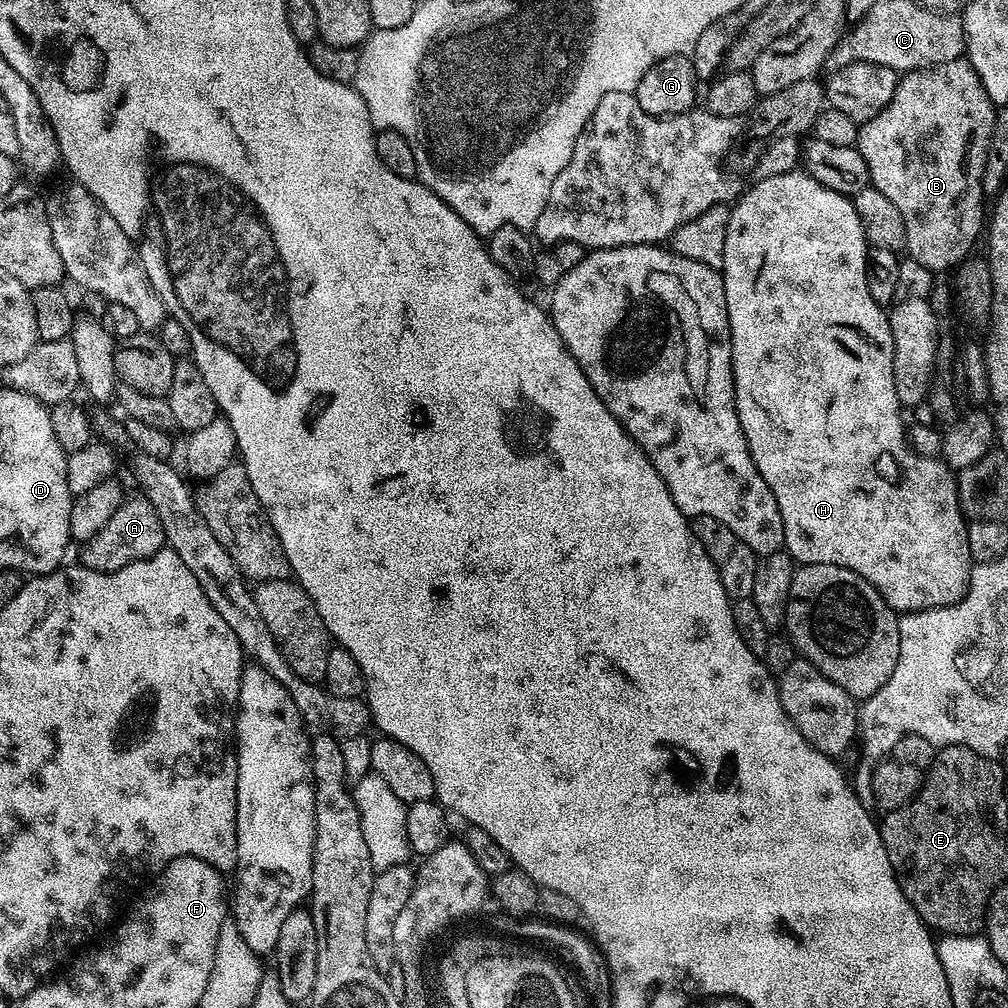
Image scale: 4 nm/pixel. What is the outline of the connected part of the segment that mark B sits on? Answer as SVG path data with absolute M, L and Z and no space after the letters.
M961 58L903 73L884 109L859 125L854 146L866 162L871 187L882 190L898 206L898 214L906 222L907 255L914 262L922 262L933 274L955 269L969 259L968 251L985 231L984 167L996 109L978 74L967 59Z

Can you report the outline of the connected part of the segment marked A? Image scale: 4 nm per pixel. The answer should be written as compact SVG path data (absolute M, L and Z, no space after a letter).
M136 494L134 498L125 499L124 503L114 510L114 515L94 538L83 541L79 563L85 568L93 568L96 572L113 572L127 564L139 560L149 560L155 552L165 547L162 522L158 522L158 514L154 514L154 506L143 496Z

